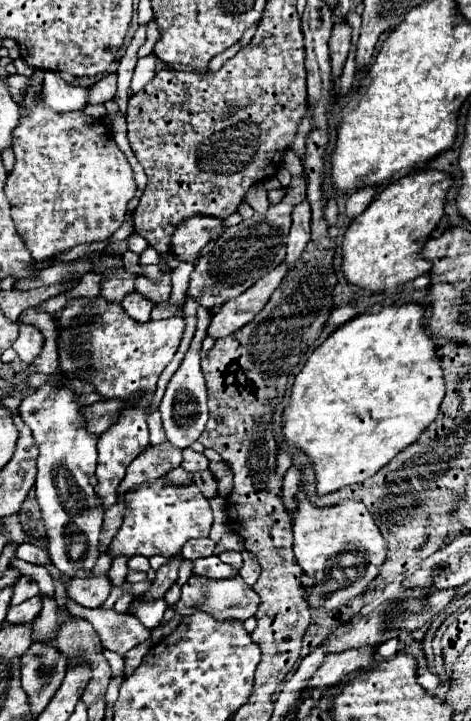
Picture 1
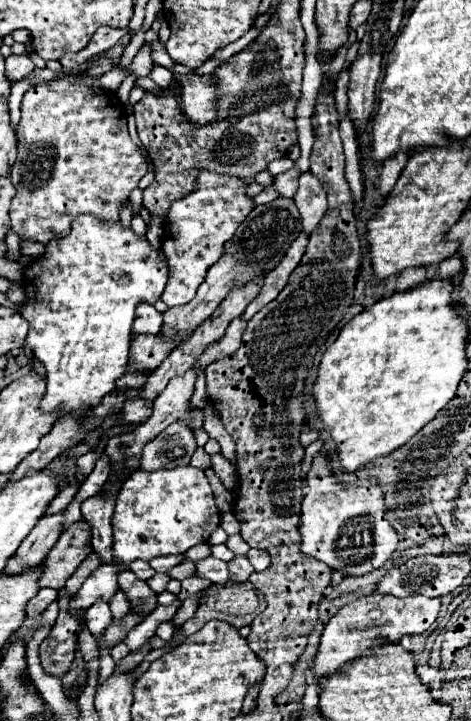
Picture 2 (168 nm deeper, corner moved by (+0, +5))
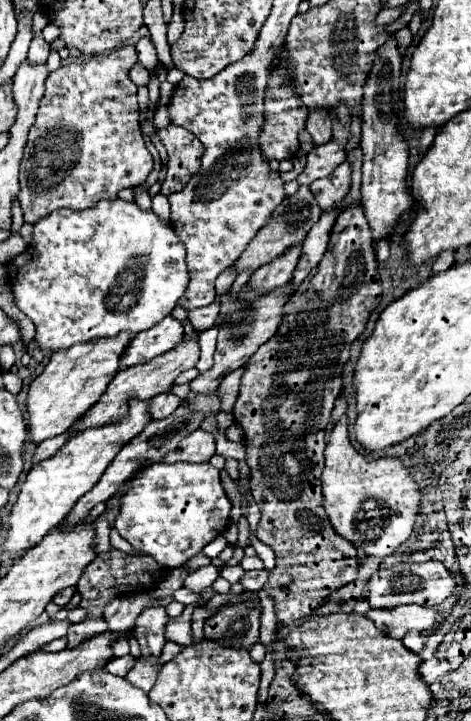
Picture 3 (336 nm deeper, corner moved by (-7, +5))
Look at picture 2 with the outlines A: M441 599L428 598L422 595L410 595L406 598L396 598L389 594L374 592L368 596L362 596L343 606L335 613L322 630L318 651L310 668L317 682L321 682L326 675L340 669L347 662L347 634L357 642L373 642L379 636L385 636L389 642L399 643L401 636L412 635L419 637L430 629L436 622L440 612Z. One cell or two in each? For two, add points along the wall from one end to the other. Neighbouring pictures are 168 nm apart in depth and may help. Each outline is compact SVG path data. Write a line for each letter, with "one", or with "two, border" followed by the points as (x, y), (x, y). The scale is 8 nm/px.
A: one

